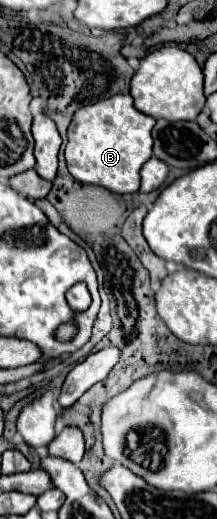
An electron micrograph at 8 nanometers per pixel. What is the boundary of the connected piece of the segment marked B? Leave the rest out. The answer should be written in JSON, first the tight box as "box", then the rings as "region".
{"box":[66,94,156,194],"region":[[[118,94],[76,110],[68,128],[66,164],[70,174],[84,182],[104,186],[114,194],[132,194],[140,188],[140,168],[152,156],[152,128],[156,120],[134,108],[130,94]]]}

